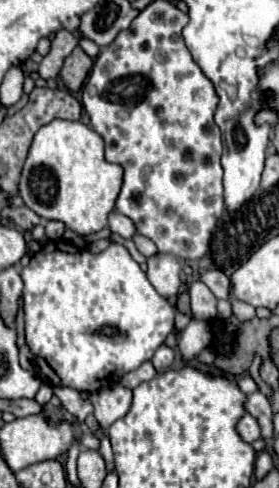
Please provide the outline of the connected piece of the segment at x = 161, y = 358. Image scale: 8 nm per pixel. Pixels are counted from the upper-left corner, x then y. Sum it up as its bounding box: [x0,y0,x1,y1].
[153,344,175,372]

